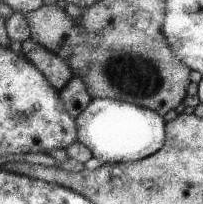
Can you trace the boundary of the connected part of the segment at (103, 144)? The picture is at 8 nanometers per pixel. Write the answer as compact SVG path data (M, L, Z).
M93 98L76 117L78 141L104 163L135 162L161 150L166 143L166 119L161 113L122 100Z

